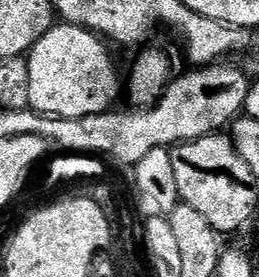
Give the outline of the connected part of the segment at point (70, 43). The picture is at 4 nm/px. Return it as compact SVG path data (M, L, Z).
M64 21L52 26L28 52L30 71L29 104L38 115L54 119L82 119L104 115L114 106L117 94L122 94L123 79L113 64L106 40L85 27Z

